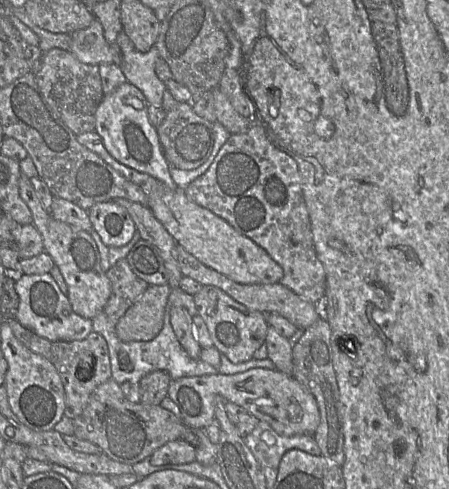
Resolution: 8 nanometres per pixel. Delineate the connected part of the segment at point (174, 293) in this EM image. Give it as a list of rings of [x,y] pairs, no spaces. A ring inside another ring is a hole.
[[[180,288],[172,289],[165,308],[163,328],[160,333],[151,341],[121,341],[116,334],[116,326],[110,322],[104,311],[100,311],[92,319],[93,331],[102,335],[107,342],[112,379],[118,384],[121,385],[125,382],[139,383],[145,375],[157,370],[167,372],[172,380],[182,377],[203,376],[219,373],[217,368],[213,367],[212,365],[200,359],[192,359],[184,350],[181,343],[178,341],[170,322],[170,311],[173,306],[183,306],[191,317],[198,315],[193,295],[184,292]],[[119,352],[125,352],[129,356],[130,362],[133,365],[132,371],[125,372],[120,368],[118,358]]]

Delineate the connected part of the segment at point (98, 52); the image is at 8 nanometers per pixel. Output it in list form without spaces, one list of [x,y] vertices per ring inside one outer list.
[[[96,18],[87,28],[71,33],[69,51],[84,64],[119,65],[121,61],[120,50],[117,45],[111,45],[105,40],[103,27]]]

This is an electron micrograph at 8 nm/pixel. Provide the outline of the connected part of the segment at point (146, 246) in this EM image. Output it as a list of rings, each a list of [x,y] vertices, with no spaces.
[[[139,240],[126,256],[131,270],[149,285],[168,283],[168,272],[158,249],[148,241]]]

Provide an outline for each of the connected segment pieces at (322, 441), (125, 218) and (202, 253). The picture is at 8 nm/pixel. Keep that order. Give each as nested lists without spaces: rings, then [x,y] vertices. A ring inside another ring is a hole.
[[[324,317],[304,329],[302,336],[292,348],[292,363],[292,376],[306,387],[314,396],[318,405],[320,422],[312,436],[321,450],[321,455],[341,467],[344,463],[341,405],[332,363],[331,328]]]
[[[113,200],[93,205],[88,209],[88,216],[107,247],[126,245],[136,231],[135,223],[128,211]]]
[[[96,131],[76,136],[77,141],[99,155],[107,164],[127,180],[139,186],[148,197],[147,207],[155,218],[188,253],[204,265],[241,284],[280,283],[282,267],[268,253],[248,237],[238,233],[224,219],[192,202],[181,188],[171,189],[160,180],[128,167],[114,159],[106,150],[103,140]]]

